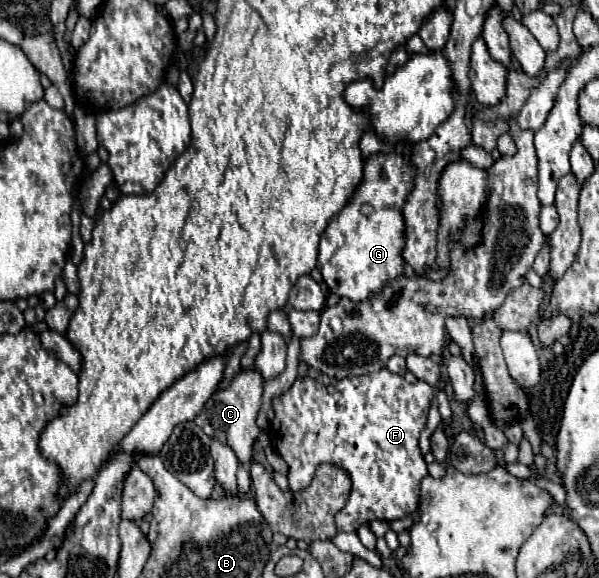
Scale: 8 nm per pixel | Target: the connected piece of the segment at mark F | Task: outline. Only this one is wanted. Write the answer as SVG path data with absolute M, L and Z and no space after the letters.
M386 367L382 371L338 381L332 395L326 386L315 379L296 379L296 383L284 395L274 399L276 417L269 430L273 446L288 463L290 489L304 489L320 463L334 463L344 467L352 479L350 499L346 507L336 515L338 531L350 533L356 531L358 525L366 525L374 519L394 521L412 515L420 505L420 481L428 475L424 455L418 447L418 437L426 427L432 399L434 389L428 383L406 383L400 375L394 375Z

